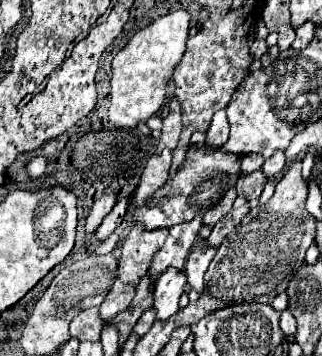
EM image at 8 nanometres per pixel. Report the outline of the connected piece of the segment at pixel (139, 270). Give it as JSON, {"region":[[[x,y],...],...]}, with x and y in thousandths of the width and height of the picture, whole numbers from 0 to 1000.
{"region":[[[425,626],[376,694],[376,733],[363,750],[363,778],[382,795],[425,801],[432,784],[457,767],[475,716],[494,705],[519,666],[519,643],[450,643],[450,632]]]}

